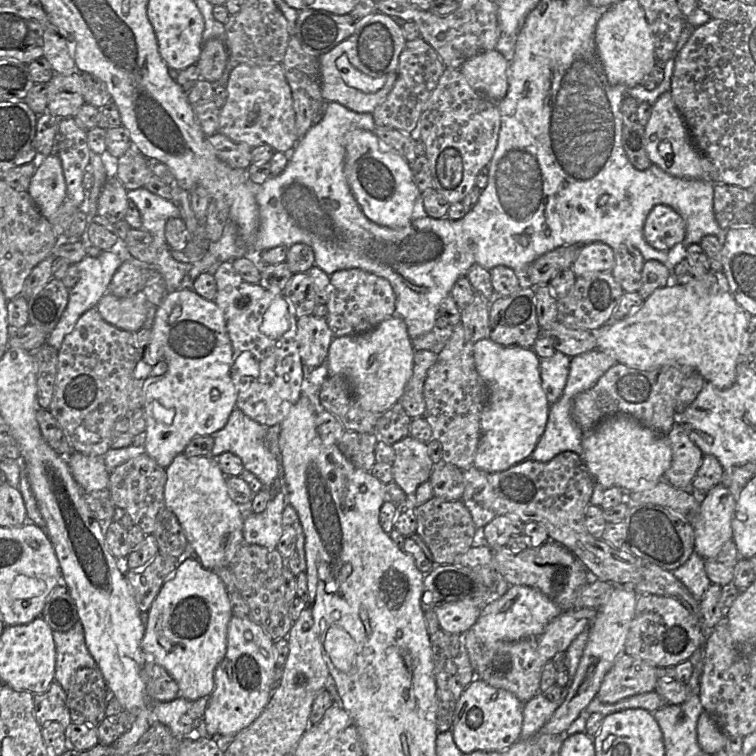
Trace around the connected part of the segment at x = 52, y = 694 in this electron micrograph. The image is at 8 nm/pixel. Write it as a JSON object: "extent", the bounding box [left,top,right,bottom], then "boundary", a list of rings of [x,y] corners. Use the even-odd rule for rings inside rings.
{"extent":[34,681,72,737],"boundary":[[[53,681],[45,693],[34,695],[34,714],[41,727],[53,721],[60,723],[67,737],[67,730],[72,719],[67,692],[57,681]]]}

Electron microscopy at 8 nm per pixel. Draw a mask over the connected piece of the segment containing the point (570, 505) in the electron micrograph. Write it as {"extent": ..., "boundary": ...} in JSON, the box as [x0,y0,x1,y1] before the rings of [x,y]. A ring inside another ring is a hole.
{"extent":[461,451,643,586],"boundary":[[[565,451],[558,454],[557,456],[555,456],[553,459],[551,459],[548,462],[533,461],[529,458],[521,463],[518,463],[510,467],[509,469],[505,471],[495,472],[495,473],[485,472],[472,466],[463,471],[463,476],[464,476],[465,488],[464,488],[464,492],[463,492],[461,500],[464,503],[464,505],[467,507],[467,509],[469,510],[472,516],[473,522],[477,529],[483,530],[483,528],[491,520],[501,515],[509,515],[509,516],[517,517],[524,523],[530,522],[530,521],[538,522],[538,523],[541,523],[546,528],[550,540],[553,540],[565,546],[580,560],[580,562],[584,565],[584,567],[590,573],[592,579],[598,579],[601,581],[611,582],[612,584],[616,586],[634,586],[636,583],[638,583],[641,580],[641,564],[643,560],[637,558],[626,549],[616,549],[615,547],[611,546],[609,543],[603,541],[602,539],[594,538],[588,532],[585,526],[585,511],[586,511],[586,508],[590,504],[590,500],[594,491],[595,481],[593,477],[591,476],[591,474],[589,473],[589,471],[587,470],[582,458],[578,454],[571,451]]]}

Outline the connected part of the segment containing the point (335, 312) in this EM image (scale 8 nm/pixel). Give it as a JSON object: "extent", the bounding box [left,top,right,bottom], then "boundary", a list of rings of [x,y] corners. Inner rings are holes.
{"extent":[326,269,396,337],"boundary":[[[344,269],[330,276],[326,322],[333,337],[360,334],[395,314],[396,296],[388,280],[362,269]]]}

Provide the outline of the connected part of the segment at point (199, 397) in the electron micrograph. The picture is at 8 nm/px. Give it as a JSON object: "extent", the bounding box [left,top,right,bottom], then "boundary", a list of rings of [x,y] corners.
{"extent":[142,289,237,469],"boundary":[[[191,289],[167,293],[157,307],[151,334],[151,361],[165,361],[167,371],[160,380],[145,387],[142,407],[146,420],[144,446],[146,453],[166,469],[178,454],[184,452],[193,438],[221,430],[236,408],[237,390],[231,379],[233,349],[222,310],[214,301],[202,298]]]}

